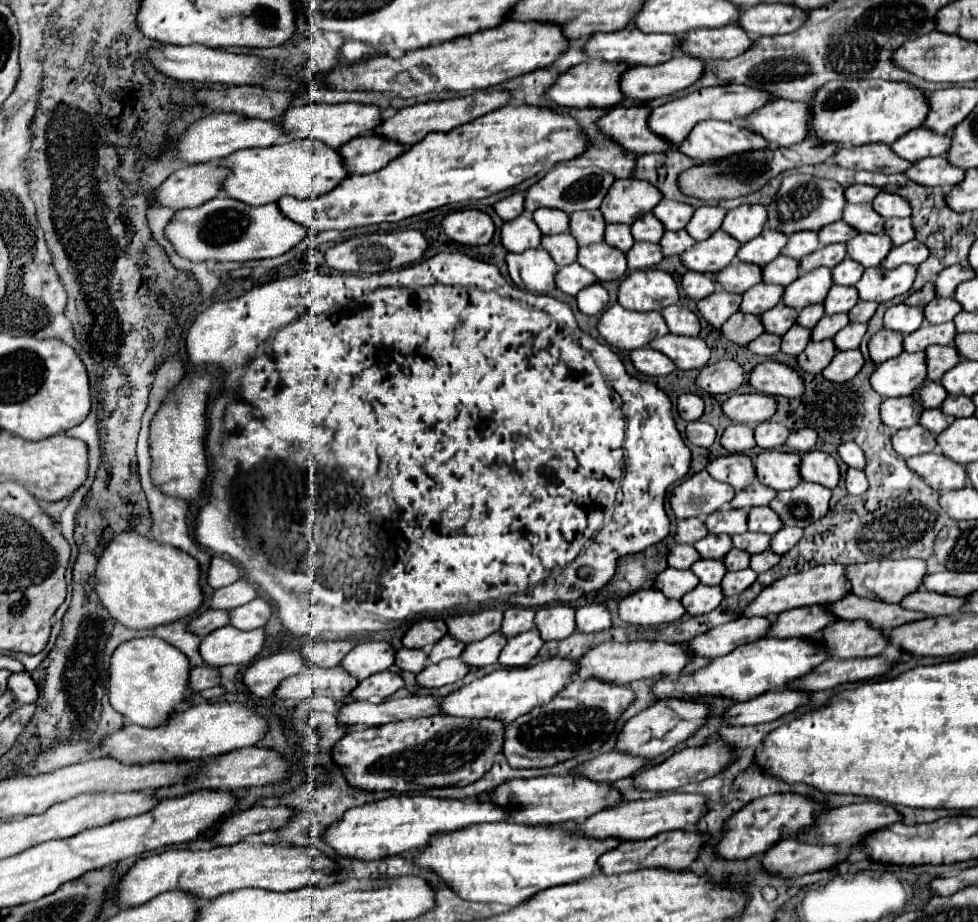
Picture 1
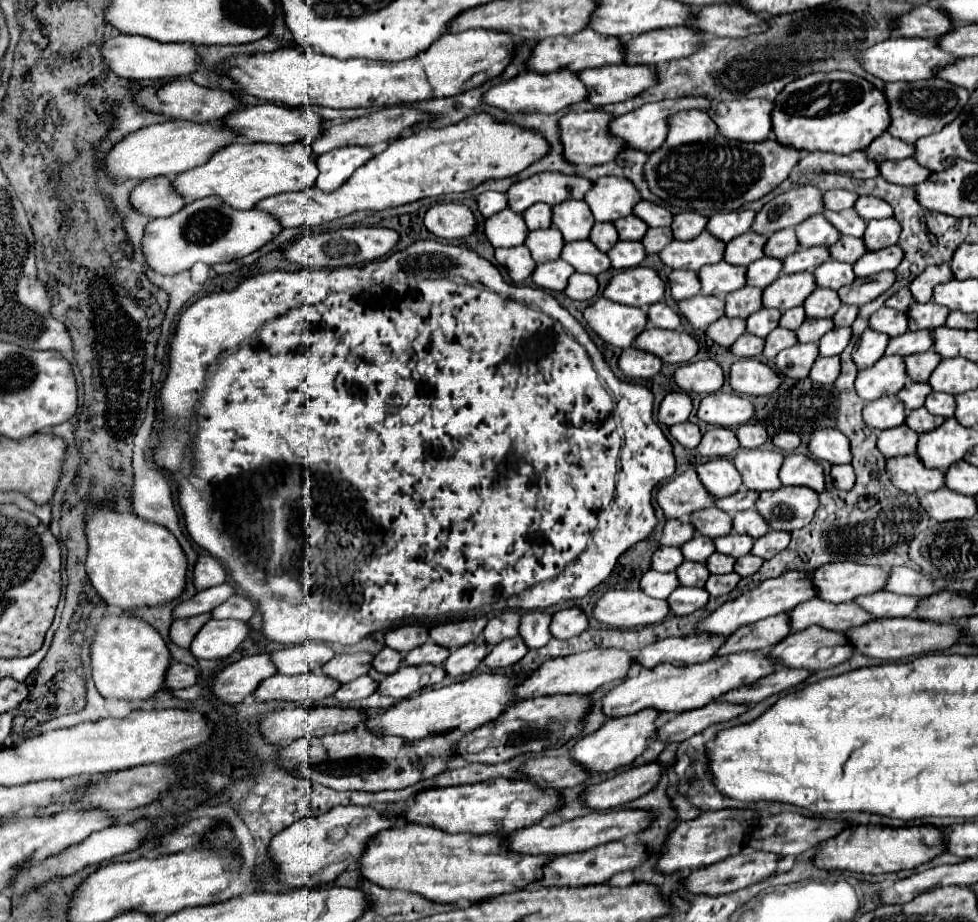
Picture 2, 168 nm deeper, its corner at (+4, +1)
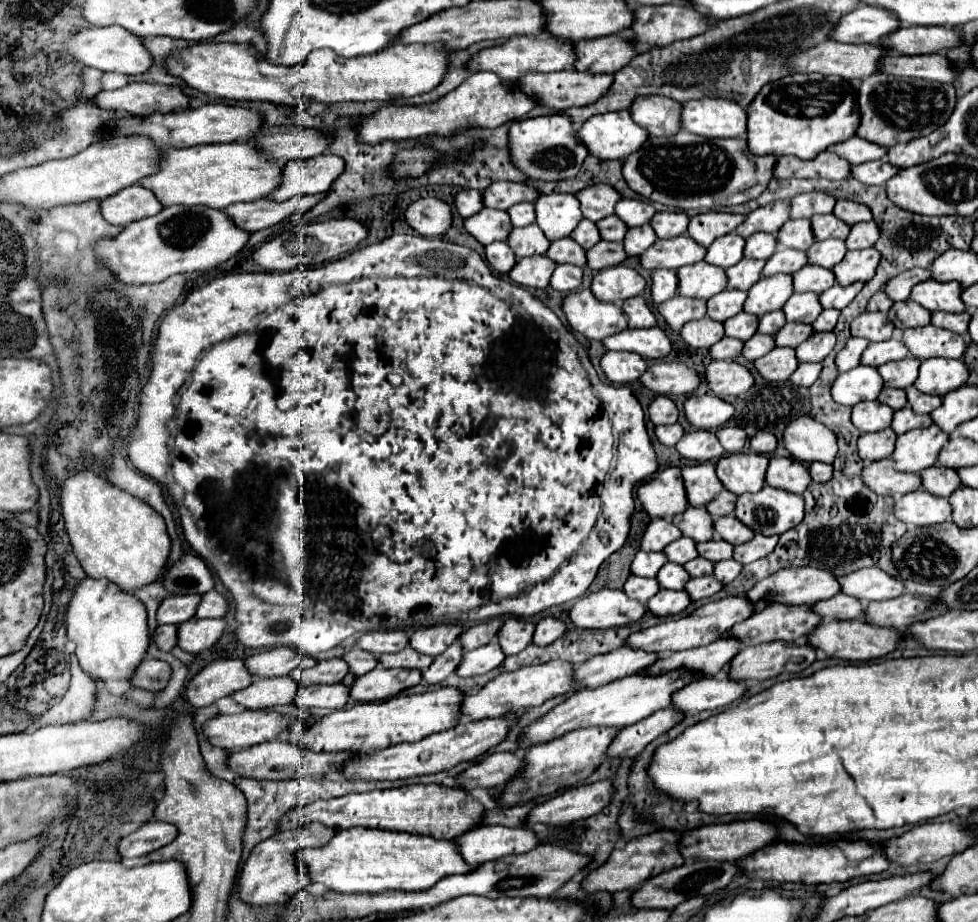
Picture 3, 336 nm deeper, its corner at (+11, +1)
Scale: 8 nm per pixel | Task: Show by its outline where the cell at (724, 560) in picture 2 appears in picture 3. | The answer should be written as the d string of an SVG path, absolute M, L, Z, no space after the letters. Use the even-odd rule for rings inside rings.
M696 557L688 563L684 563L684 569L690 573L690 577L704 577L704 575L712 575L712 561L706 561L702 557Z

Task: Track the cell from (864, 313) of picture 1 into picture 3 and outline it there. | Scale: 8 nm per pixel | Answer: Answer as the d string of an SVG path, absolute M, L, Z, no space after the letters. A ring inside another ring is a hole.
M824 309L818 317L816 317L816 321L812 323L812 329L814 331L832 331L834 329L834 325L836 325L836 321L838 321L838 313L840 311L836 311L836 309Z

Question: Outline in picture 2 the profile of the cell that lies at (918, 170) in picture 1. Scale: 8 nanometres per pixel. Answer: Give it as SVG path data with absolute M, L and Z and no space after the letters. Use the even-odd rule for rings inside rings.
M899 159L899 161L883 161L879 165L881 177L897 185L919 185L931 177L931 171L917 163L917 159Z

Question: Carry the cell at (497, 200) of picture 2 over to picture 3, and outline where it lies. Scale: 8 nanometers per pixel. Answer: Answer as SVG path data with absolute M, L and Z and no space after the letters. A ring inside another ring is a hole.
M462 189L456 199L454 199L456 211L462 217L472 217L474 213L478 213L484 205L482 205L482 193L476 189Z

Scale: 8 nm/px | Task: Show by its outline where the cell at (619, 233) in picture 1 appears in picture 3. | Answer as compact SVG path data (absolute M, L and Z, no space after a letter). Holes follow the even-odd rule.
M582 219L582 221L578 223L578 227L574 229L574 233L570 233L570 237L572 237L578 245L582 245L584 249L590 249L592 245L596 245L596 243L600 241L600 233L598 233L596 223L586 221L586 219Z

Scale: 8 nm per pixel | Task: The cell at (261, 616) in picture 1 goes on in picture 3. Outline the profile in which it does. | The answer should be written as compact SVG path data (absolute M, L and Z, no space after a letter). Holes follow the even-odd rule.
M210 591L202 595L202 601L196 609L196 617L198 619L206 619L206 617L224 617L228 611L228 603L226 599L218 593L218 591Z

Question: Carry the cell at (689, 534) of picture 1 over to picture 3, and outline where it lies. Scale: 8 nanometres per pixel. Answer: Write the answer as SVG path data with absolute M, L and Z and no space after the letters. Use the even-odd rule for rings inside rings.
M652 519L642 535L640 549L662 551L666 545L670 545L672 541L676 541L680 537L682 537L682 533L674 527L674 523L666 521L666 519Z

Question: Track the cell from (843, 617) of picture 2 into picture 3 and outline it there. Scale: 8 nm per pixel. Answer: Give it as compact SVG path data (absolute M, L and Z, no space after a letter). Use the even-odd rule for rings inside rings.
M768 605L762 611L754 611L746 621L734 625L726 637L734 637L744 647L772 643L772 641L798 641L820 623L806 605ZM764 635L794 635L794 637L764 637Z

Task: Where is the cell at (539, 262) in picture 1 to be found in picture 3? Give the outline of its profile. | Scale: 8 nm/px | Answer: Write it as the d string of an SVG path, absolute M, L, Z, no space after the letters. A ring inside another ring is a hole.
M504 241L490 243L484 249L486 249L486 261L492 265L494 271L506 275L516 265L516 255Z

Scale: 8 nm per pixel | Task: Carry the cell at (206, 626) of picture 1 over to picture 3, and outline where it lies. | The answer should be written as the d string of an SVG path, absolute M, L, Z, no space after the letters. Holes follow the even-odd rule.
M158 625L152 639L160 651L170 651L176 645L176 625Z

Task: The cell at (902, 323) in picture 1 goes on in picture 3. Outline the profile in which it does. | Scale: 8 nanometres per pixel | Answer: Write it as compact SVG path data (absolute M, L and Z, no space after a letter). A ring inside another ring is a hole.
M862 313L850 323L852 337L862 337L868 341L886 341L894 333L894 325L890 325L890 319L886 313Z

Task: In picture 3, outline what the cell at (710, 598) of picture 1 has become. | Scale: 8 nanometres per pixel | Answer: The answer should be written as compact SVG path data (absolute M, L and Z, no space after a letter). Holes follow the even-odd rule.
M660 589L648 603L648 611L652 611L654 615L660 615L660 617L668 617L668 615L676 615L680 611L684 611L686 607L690 605L690 597L688 593L684 591L666 591L666 589Z

